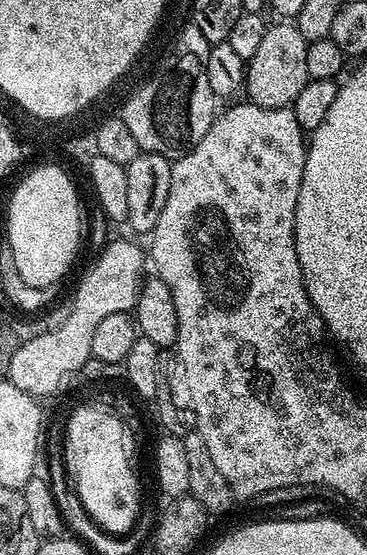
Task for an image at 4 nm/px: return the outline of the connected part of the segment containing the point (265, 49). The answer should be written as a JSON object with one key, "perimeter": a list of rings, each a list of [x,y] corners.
{"perimeter":[[[276,21],[266,29],[254,57],[246,63],[247,98],[266,109],[292,107],[298,93],[307,85],[309,77],[306,69],[306,49],[309,42],[302,37],[295,22]]]}

